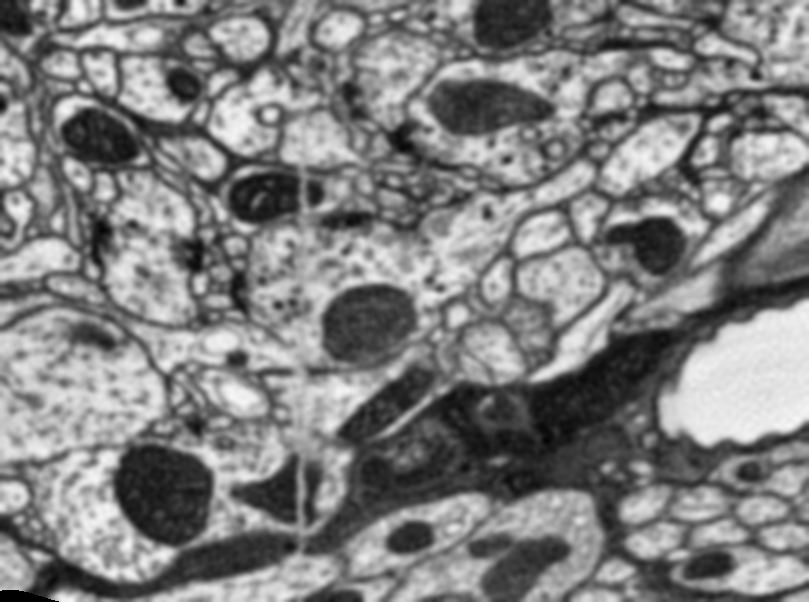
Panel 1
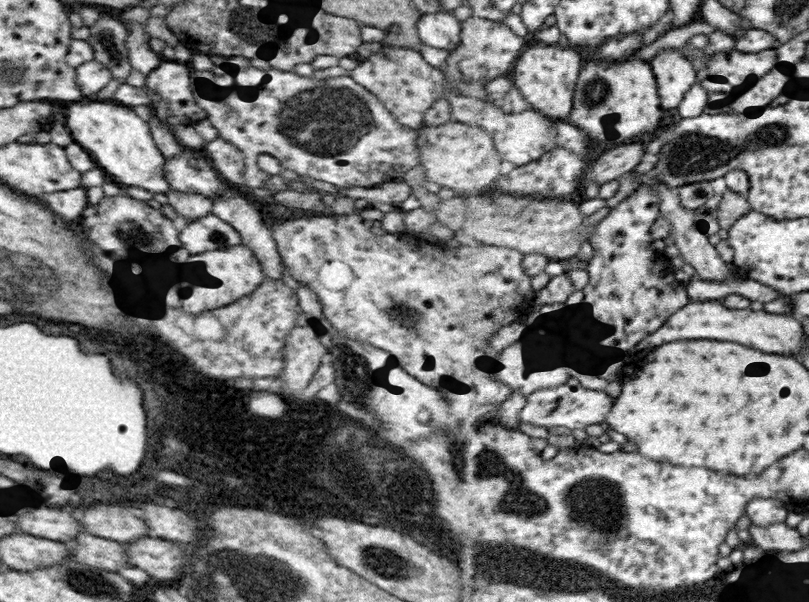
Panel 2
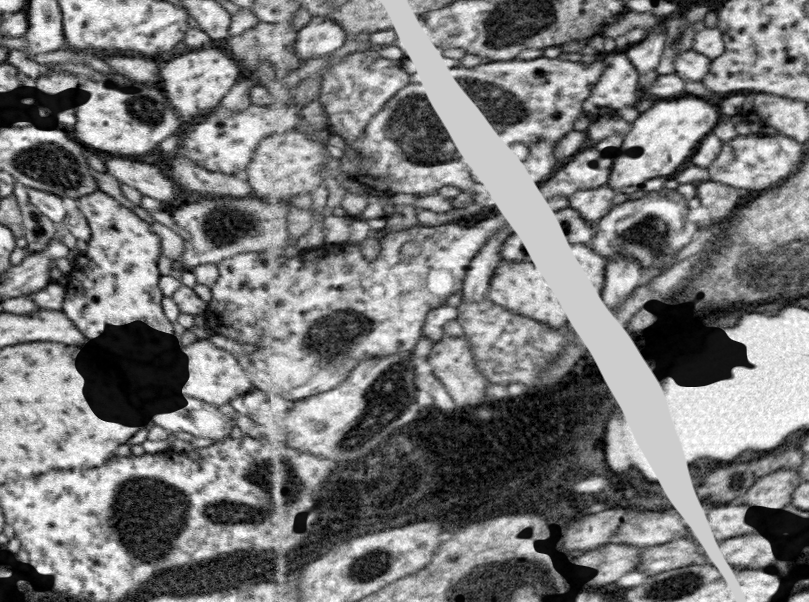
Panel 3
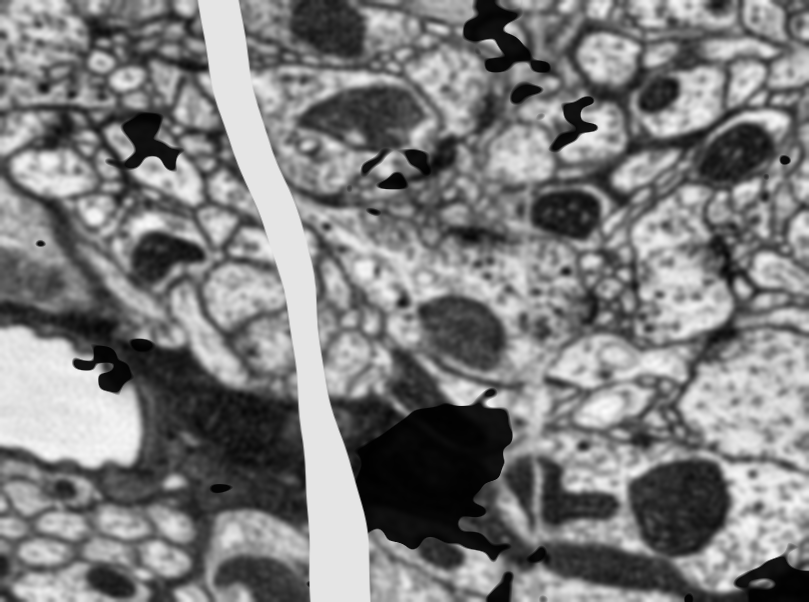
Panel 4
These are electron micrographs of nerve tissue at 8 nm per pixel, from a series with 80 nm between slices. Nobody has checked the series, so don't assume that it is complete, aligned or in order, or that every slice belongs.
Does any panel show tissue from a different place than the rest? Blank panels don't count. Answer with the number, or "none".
none

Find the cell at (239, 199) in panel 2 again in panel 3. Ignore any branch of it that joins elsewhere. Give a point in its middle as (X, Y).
(483, 267)

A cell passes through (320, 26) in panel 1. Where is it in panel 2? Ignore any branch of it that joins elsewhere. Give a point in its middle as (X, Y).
(440, 31)

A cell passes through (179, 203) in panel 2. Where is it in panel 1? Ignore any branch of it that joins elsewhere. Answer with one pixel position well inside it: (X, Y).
(587, 212)

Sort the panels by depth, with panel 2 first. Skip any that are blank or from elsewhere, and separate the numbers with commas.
2, 3, 4, 1

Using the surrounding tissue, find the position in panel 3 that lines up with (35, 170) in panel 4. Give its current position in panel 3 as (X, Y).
(782, 158)

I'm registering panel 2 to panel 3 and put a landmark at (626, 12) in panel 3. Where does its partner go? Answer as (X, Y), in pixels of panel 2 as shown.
(161, 22)

